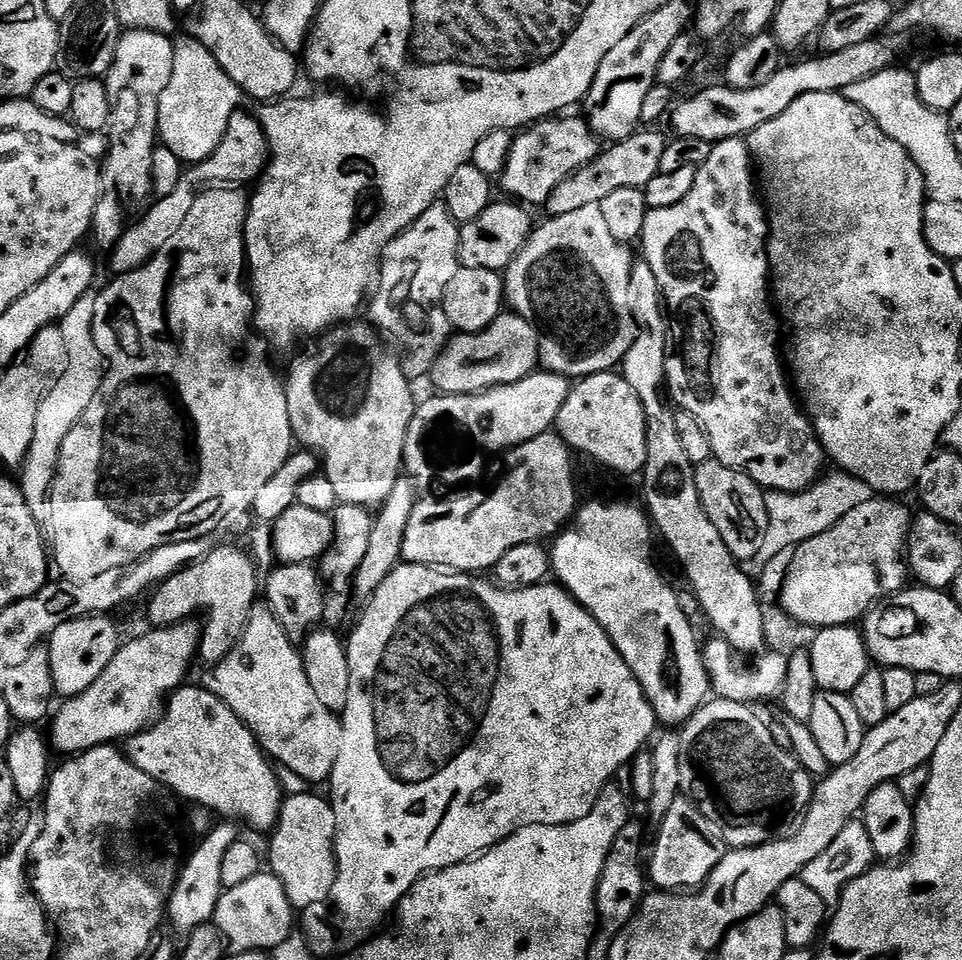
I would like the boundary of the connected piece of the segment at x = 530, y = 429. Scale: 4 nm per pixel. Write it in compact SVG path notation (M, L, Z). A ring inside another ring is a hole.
M537 370L513 384L469 396L432 394L425 404L423 401L417 407L410 422L404 447L407 475L417 489L433 488L436 494L471 489L484 472L484 452L516 450L549 431L566 402L569 389L569 377Z

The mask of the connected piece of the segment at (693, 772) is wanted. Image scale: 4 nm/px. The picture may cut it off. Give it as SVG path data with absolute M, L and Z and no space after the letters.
M712 698L688 719L687 724L683 725L682 731L679 733L683 795L691 800L694 806L698 806L698 810L702 810L702 814L706 814L706 818L710 818L710 822L714 822L714 826L718 826L725 845L732 850L737 848L760 848L763 844L770 844L774 840L790 838L800 829L800 823L804 821L804 816L808 813L808 807L812 801L812 793L814 791L814 777L797 762L796 757L792 755L791 751L783 743L780 745L772 737L771 730L752 711L753 709L749 705L740 704L736 700Z

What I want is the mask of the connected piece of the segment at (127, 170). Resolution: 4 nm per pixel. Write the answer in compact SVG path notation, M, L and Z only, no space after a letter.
M146 29L125 31L106 83L112 113L106 136L112 139L108 164L116 175L115 191L129 204L140 204L152 191L152 159L158 146L158 104L174 68L174 44L167 36Z

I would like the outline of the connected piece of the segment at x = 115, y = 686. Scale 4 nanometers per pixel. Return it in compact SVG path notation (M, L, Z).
M195 619L184 620L181 624L169 624L167 626L158 626L153 630L148 630L145 636L136 636L132 641L121 643L120 649L114 654L114 658L110 662L110 666L106 666L106 670L102 670L102 674L98 674L98 682L94 682L94 686L90 686L86 690L82 690L82 694L77 696L69 696L63 701L64 705L55 709L54 715L51 717L50 725L52 724L52 736L50 732L50 744L53 749L56 748L60 752L65 752L65 757L71 758L79 756L80 753L96 748L100 744L116 744L117 742L127 741L133 736L139 736L145 728L149 727L161 715L162 709L166 704L166 697L175 692L177 688L181 687L185 683L184 680L188 676L188 671L192 668L192 663L197 663L198 653L200 651L200 638L202 635L201 625L196 625Z

